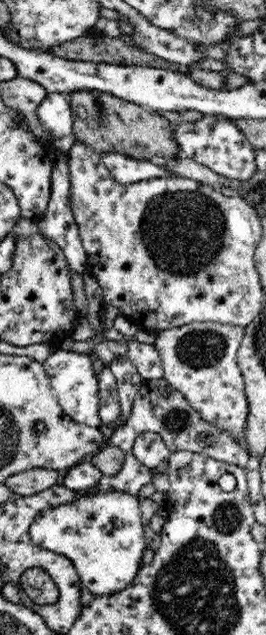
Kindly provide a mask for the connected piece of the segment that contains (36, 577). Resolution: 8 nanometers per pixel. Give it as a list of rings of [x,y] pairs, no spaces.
[[[29,568],[22,574],[19,582],[25,590],[27,599],[36,604],[49,605],[58,600],[59,588],[52,577],[41,568]]]

